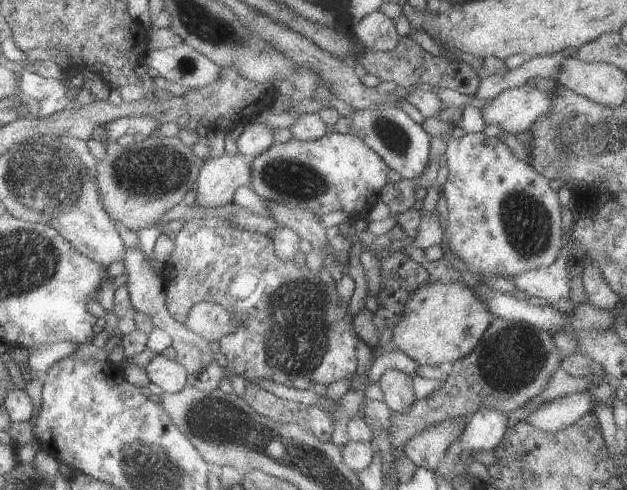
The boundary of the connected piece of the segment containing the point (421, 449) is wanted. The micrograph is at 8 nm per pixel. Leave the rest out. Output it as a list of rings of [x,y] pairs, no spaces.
[[[463,416],[447,418],[426,427],[420,434],[409,438],[401,453],[408,457],[416,468],[425,468],[432,472],[442,460],[445,450],[466,426],[468,419]]]

